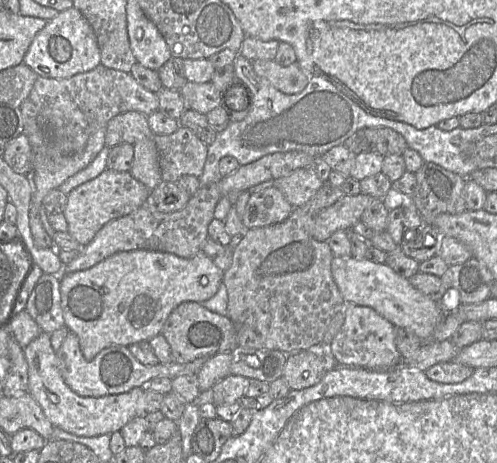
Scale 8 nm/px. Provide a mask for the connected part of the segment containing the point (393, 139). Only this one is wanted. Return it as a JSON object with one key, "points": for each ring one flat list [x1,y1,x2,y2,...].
{"points":[[388,127,360,129,349,137,343,145,355,155,379,153,383,157,401,155,408,148,405,138]]}

